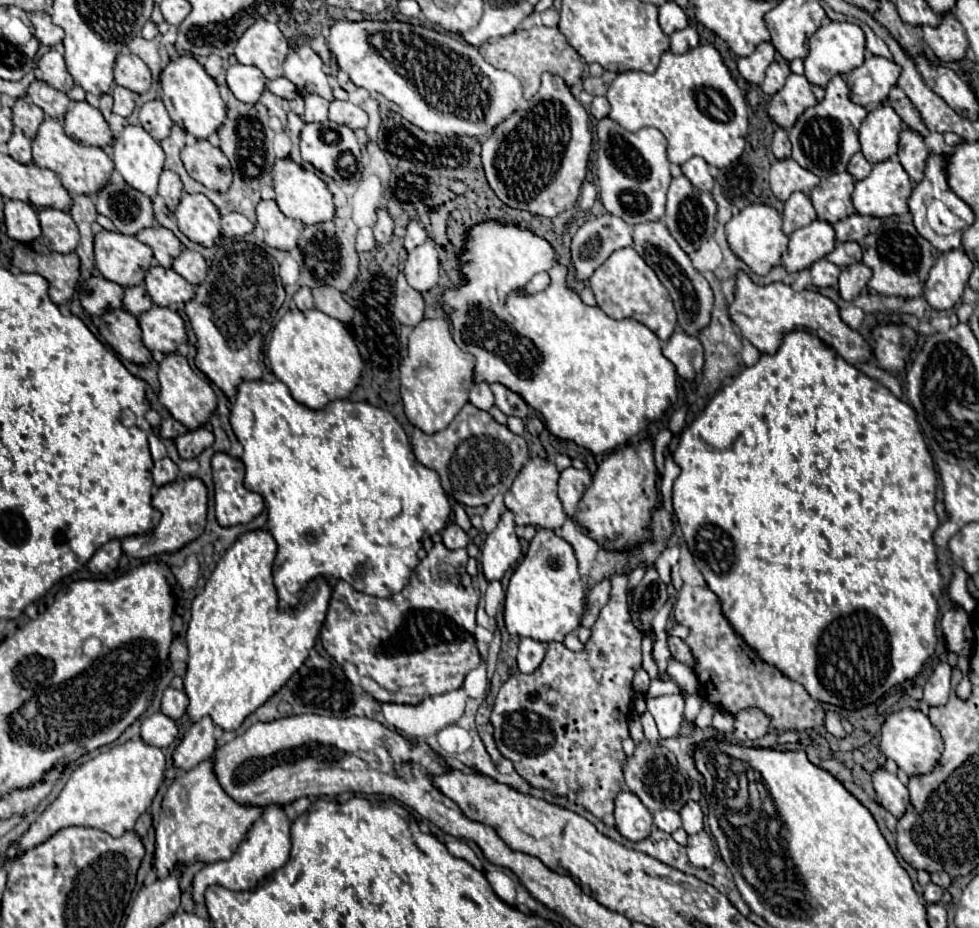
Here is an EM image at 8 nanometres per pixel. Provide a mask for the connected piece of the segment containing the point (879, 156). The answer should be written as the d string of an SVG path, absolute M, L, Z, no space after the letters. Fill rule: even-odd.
M878 105L868 113L860 127L862 155L868 163L876 165L886 159L894 159L898 151L898 135L902 131L902 119L888 105Z

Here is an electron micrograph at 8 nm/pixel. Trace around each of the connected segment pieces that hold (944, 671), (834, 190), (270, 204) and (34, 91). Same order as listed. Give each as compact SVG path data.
M938 663L934 667L934 673L930 675L928 683L924 685L924 699L922 703L926 707L940 707L948 701L950 695L950 675L952 669L948 663Z
M838 173L824 179L810 195L818 219L836 223L854 213L850 195L854 191L854 177L850 173Z
M262 201L256 209L258 225L264 229L264 241L268 247L292 251L298 247L302 223L286 217L274 201Z
M34 81L28 89L28 97L34 105L38 105L46 115L50 115L54 119L62 119L70 105L70 99L66 93L50 87L44 81Z

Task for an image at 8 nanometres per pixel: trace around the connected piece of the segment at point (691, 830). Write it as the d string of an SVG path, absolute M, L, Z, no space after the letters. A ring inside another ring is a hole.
M688 801L684 805L684 809L680 811L680 817L682 817L682 829L688 833L688 835L694 835L698 831L702 831L702 819L704 819L704 813L702 813L702 807L696 803L696 801Z

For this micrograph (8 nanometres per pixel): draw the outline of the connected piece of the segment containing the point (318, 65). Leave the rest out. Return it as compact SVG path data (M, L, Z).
M298 45L288 53L284 61L284 77L292 81L300 95L320 95L328 101L334 99L328 85L328 75L324 73L324 61L308 45Z

